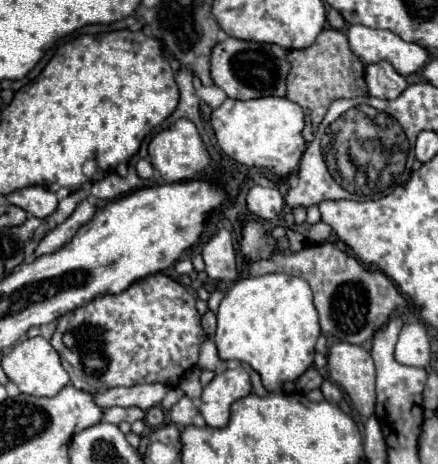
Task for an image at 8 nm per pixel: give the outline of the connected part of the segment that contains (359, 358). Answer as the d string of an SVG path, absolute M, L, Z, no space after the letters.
M336 342L328 348L328 372L330 378L346 390L354 410L362 418L370 418L376 402L376 376L370 352L356 344Z

